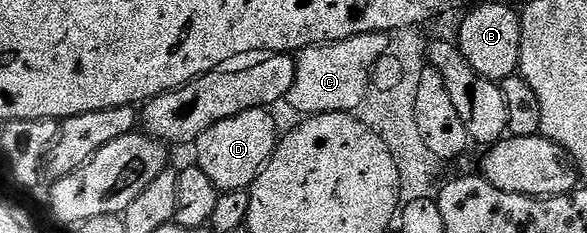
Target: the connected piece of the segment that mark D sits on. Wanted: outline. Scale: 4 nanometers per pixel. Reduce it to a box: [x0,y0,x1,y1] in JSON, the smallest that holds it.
[196,108,280,193]

